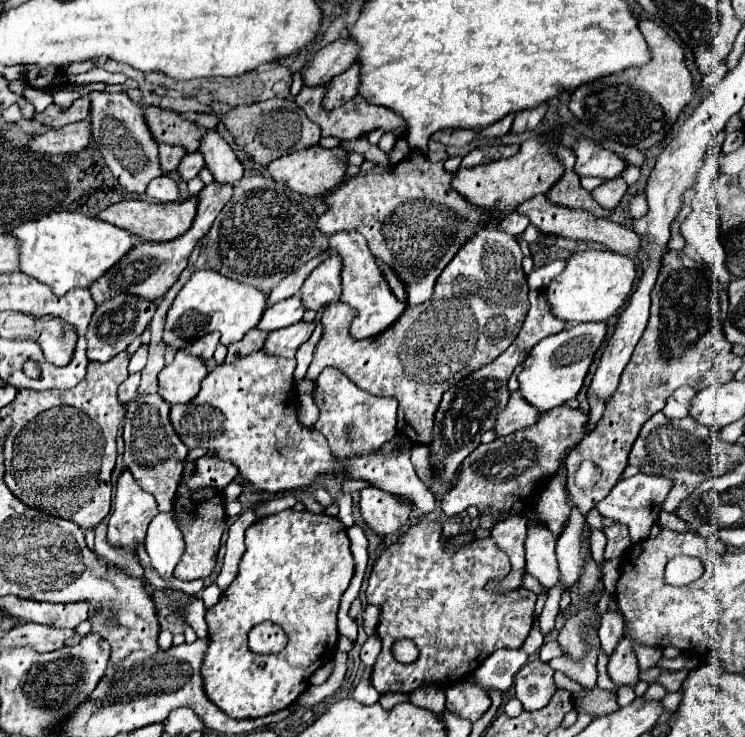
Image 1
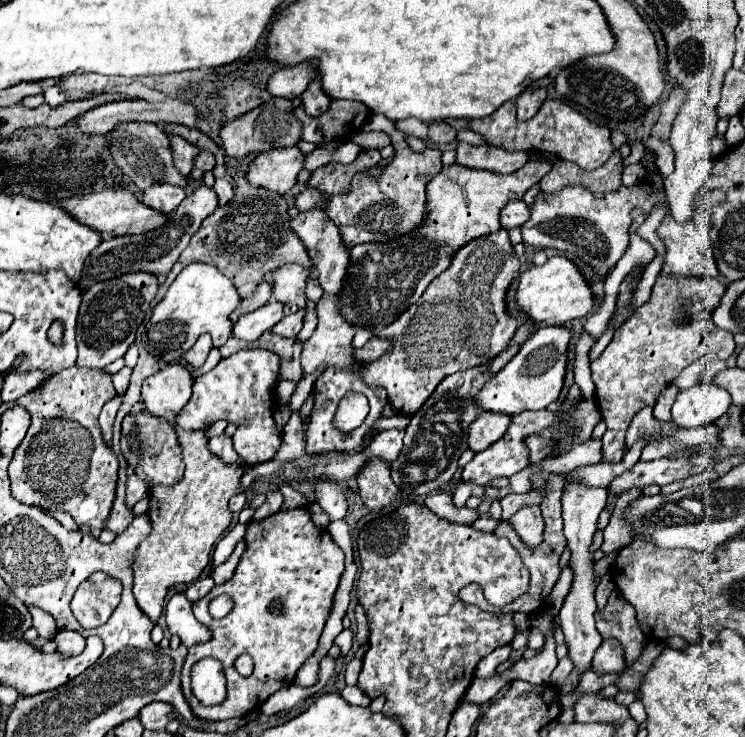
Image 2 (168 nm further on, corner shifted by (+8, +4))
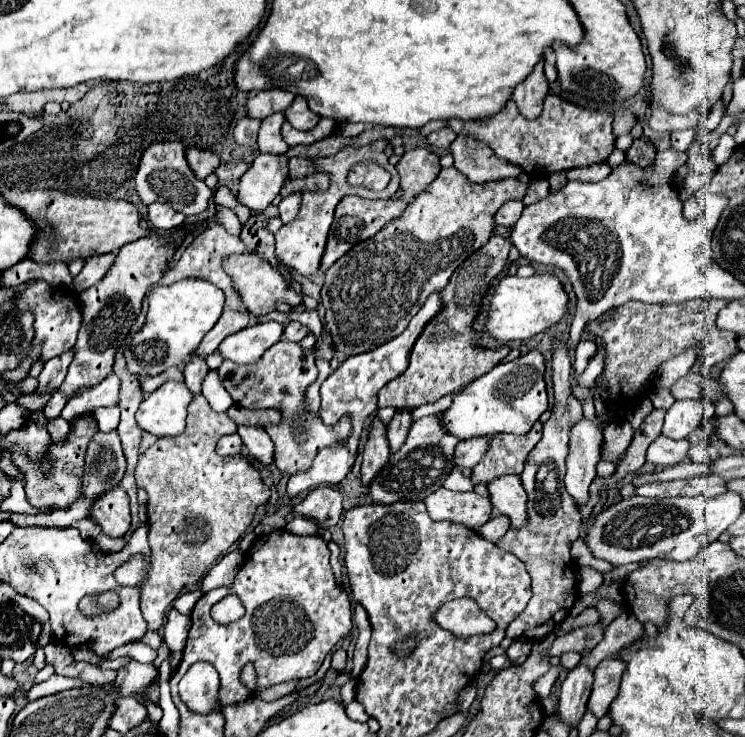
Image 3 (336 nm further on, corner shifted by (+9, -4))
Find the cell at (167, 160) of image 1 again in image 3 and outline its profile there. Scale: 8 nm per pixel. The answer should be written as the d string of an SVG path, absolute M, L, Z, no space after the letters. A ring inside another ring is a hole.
M187 148L185 150L185 158L187 158L189 168L193 170L195 178L199 178L199 180L207 178L219 166L219 162L221 162L213 152L199 150L199 148Z

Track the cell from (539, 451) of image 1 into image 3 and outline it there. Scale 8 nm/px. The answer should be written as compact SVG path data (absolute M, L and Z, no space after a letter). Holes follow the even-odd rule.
M537 420L533 428L525 434L497 434L491 440L491 448L487 456L473 468L471 480L473 484L489 484L497 476L523 472L523 464L527 454L541 438L543 424Z

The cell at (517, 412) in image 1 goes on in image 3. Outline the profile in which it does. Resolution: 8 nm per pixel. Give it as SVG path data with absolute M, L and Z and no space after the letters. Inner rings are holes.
M477 436L473 440L461 440L455 448L455 464L459 468L473 468L489 450L489 436Z

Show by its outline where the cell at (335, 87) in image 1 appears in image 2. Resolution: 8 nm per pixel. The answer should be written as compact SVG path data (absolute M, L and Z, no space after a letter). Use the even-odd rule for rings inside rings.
M312 80L312 82L308 84L308 88L306 88L306 92L300 96L300 100L302 100L302 106L304 106L306 114L310 114L310 116L320 116L320 114L330 106L330 102L332 102L332 100L322 92L318 80Z

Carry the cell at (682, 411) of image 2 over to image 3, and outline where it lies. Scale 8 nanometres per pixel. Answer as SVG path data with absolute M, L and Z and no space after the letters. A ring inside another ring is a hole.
M677 400L665 416L663 434L681 440L687 438L695 428L699 428L705 420L715 416L715 408L709 400Z

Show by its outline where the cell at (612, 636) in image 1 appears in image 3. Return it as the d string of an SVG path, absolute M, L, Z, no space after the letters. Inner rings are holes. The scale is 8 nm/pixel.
M605 658L599 662L595 670L595 684L587 706L597 718L601 718L609 710L609 704L615 700L623 670L625 670L625 662L619 658Z

